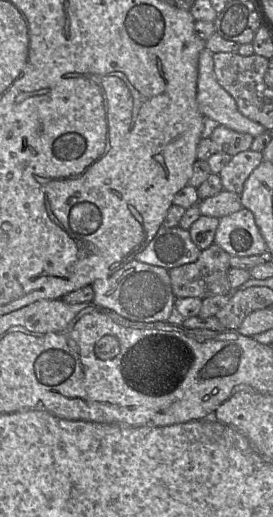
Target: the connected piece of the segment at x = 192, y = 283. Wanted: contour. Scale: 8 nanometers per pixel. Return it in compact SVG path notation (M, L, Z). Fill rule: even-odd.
M213 243L201 251L198 259L169 270L171 288L176 298L196 297L201 300L230 295L228 279L229 254Z

